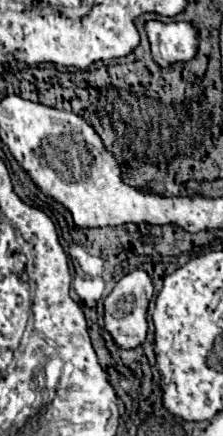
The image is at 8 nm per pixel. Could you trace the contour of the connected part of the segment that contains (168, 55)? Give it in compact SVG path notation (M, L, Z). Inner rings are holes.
M146 23L150 49L158 65L170 65L176 61L188 61L196 55L198 37L190 23Z

